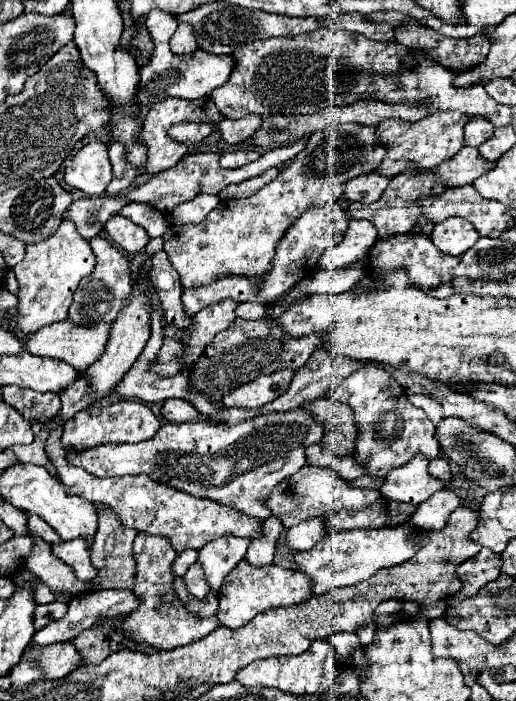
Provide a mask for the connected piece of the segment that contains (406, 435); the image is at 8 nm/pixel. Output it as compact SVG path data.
M367 364L365 368L359 368L337 388L329 390L327 396L351 406L357 424L353 458L357 458L357 464L365 468L367 476L385 480L393 468L401 468L401 464L407 464L415 454L423 454L427 460L439 456L435 424L421 408L409 404L405 390L379 366Z

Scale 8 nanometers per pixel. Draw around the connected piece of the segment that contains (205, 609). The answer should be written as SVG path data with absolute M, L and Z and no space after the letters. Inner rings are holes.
M177 578L177 582L175 582L175 592L177 592L179 600L187 606L189 612L195 612L195 614L201 616L201 618L209 618L209 616L217 614L219 600L217 600L217 594L215 594L215 592L209 592L203 600L197 600L197 598L193 598L193 596L187 592L187 586L185 586L185 580L183 580L183 578Z

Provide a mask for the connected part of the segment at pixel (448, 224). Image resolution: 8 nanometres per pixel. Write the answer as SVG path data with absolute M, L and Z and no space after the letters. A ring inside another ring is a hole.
M447 218L433 228L431 240L441 252L449 256L461 256L463 252L473 248L473 244L479 240L479 234L473 224L469 224L469 220Z

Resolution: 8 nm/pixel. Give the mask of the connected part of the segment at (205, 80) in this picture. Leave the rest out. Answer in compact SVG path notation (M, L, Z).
M149 12L145 20L149 34L153 36L153 56L149 64L139 68L139 90L137 90L137 104L149 108L155 102L161 102L165 98L185 98L185 100L197 100L209 96L217 86L225 82L225 78L233 70L233 58L231 56L215 56L203 50L197 50L197 56L177 56L169 50L169 38L175 32L177 18L169 16L167 12Z

